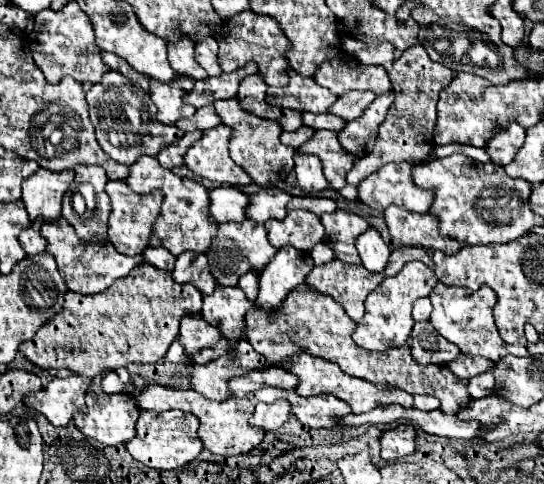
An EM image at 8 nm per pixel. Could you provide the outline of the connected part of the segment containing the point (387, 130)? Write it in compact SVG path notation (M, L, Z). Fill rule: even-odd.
M423 45L409 47L407 51L401 53L401 57L393 63L389 71L391 85L395 89L395 101L387 111L385 121L379 127L379 137L363 159L355 161L353 169L347 173L347 183L359 185L367 175L379 171L379 167L391 163L391 161L411 161L419 163L423 161L431 149L433 149L433 129L435 129L435 105L439 99L439 93L447 83L453 79L453 71L443 67L441 63L435 63Z

